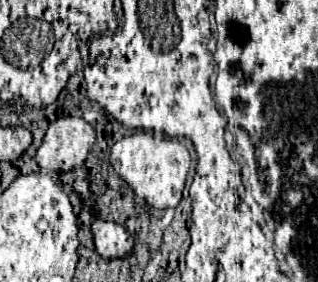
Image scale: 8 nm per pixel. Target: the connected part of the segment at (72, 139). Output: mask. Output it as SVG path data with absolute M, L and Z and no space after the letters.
M58 118L50 124L36 162L46 172L68 172L86 162L96 140L94 128L82 118Z

